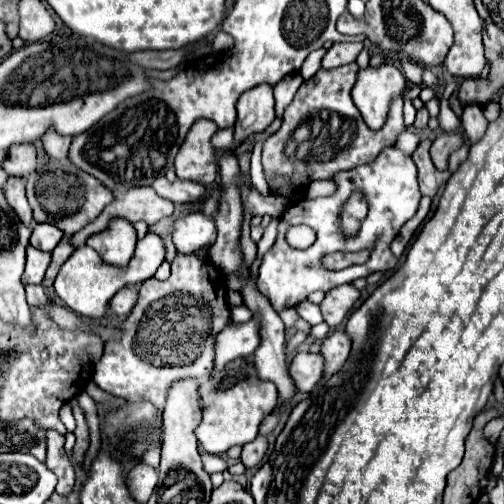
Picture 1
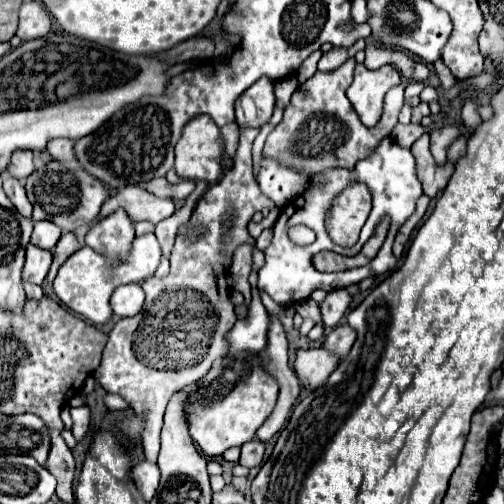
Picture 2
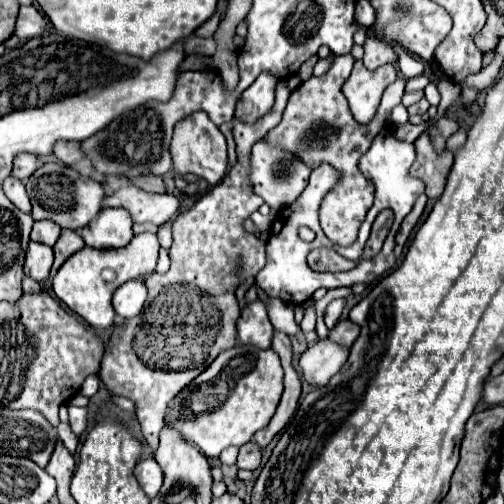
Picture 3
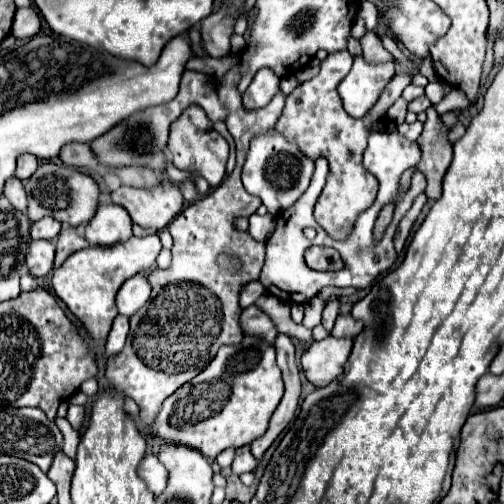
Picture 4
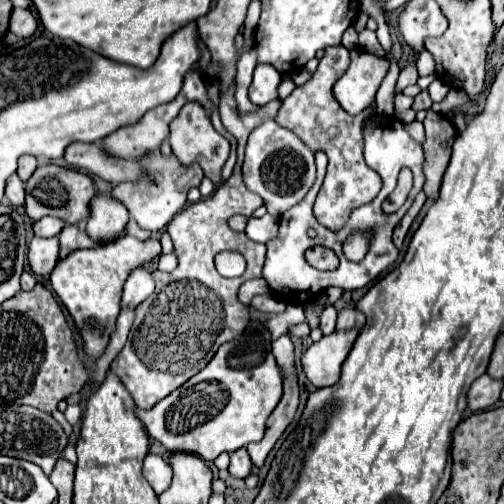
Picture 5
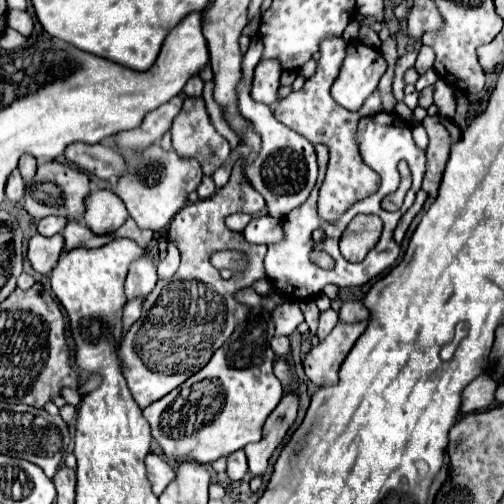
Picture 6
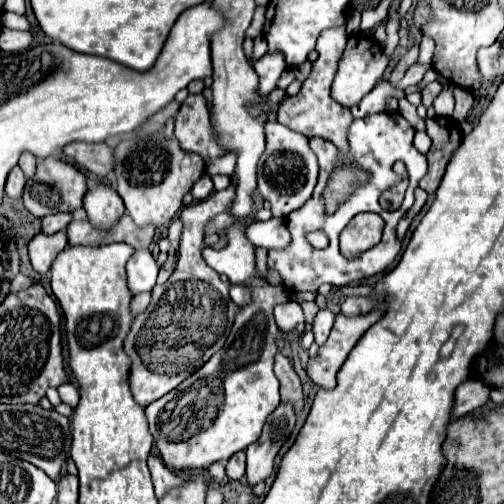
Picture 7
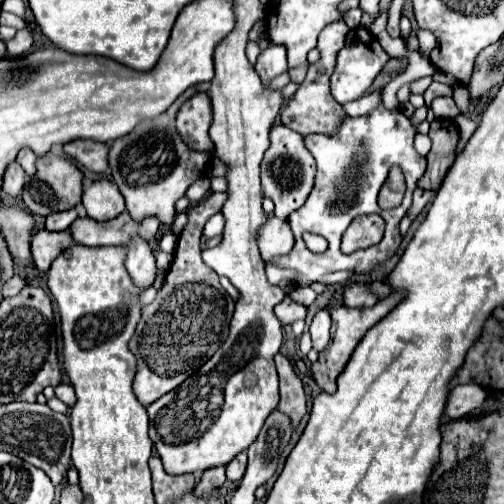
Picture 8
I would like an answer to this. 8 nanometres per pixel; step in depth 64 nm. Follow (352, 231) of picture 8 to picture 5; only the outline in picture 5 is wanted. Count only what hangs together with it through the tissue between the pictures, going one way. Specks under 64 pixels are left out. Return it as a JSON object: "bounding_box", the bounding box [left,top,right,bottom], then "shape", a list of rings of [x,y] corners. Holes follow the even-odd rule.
{"bounding_box":[344,234,368,260],"shape":[[[352,234],[346,242],[344,242],[344,252],[348,258],[352,260],[360,260],[366,252],[368,252],[368,238],[362,234]]]}

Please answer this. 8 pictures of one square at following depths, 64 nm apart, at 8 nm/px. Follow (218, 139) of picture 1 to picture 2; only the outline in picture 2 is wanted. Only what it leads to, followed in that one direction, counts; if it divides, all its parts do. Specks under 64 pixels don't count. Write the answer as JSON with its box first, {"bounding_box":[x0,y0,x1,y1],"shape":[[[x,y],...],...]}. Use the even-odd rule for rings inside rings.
{"bounding_box":[220,123,239,159],"shape":[[[230,123],[224,125],[224,128],[220,128],[220,134],[222,134],[222,140],[224,140],[224,151],[226,155],[233,159],[236,153],[239,142],[239,127],[236,123]]]}

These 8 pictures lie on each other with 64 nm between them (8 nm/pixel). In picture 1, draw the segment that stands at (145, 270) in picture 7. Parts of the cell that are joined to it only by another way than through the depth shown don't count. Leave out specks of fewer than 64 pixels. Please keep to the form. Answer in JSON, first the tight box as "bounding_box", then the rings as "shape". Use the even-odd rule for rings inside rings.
{"bounding_box":[110,286,138,318],"shape":[[[124,286],[122,290],[118,290],[114,294],[114,298],[110,300],[110,310],[118,316],[118,318],[124,318],[132,312],[134,304],[138,300],[138,290],[134,286]]]}

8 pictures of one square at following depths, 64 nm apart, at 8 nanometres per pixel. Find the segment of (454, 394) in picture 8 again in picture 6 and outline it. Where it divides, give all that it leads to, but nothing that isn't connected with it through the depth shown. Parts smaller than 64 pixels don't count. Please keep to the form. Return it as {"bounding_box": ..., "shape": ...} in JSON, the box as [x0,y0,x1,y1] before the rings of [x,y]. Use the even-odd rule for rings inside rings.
{"bounding_box":[462,374,498,414],"shape":[[[482,374],[476,380],[472,380],[462,392],[462,414],[488,408],[494,402],[496,388],[498,388],[498,382],[494,382],[488,374]]]}

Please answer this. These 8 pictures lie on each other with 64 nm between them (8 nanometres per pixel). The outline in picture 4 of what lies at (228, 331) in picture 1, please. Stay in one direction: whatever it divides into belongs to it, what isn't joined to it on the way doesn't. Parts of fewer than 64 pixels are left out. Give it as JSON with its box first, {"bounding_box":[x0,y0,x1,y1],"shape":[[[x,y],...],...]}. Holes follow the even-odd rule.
{"bounding_box":[240,306,278,344],"shape":[[[248,306],[242,316],[240,316],[240,326],[244,328],[244,336],[264,336],[264,340],[268,340],[270,344],[274,342],[274,338],[278,336],[278,330],[274,326],[274,322],[270,320],[270,316],[266,316],[260,308],[256,306]]]}

